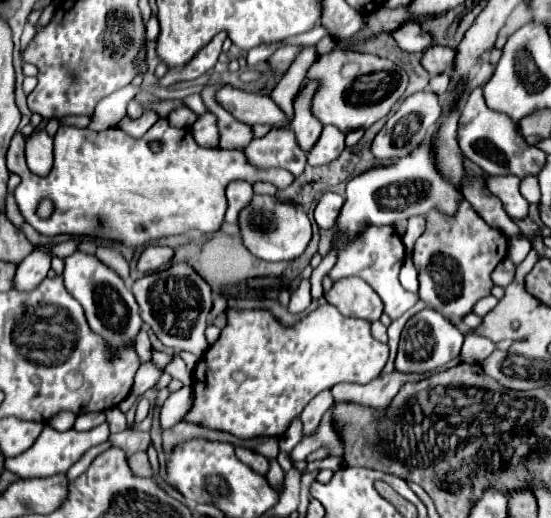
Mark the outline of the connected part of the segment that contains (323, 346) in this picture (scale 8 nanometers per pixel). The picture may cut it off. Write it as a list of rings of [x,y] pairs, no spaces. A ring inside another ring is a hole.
[[[326,304],[310,312],[302,322],[284,328],[272,318],[268,310],[226,310],[228,324],[216,344],[212,344],[192,374],[194,406],[184,420],[222,428],[238,438],[252,436],[282,436],[294,416],[300,416],[304,406],[322,390],[338,382],[372,382],[388,360],[388,346],[380,344],[370,334],[370,322],[360,318],[346,318],[334,306]]]

